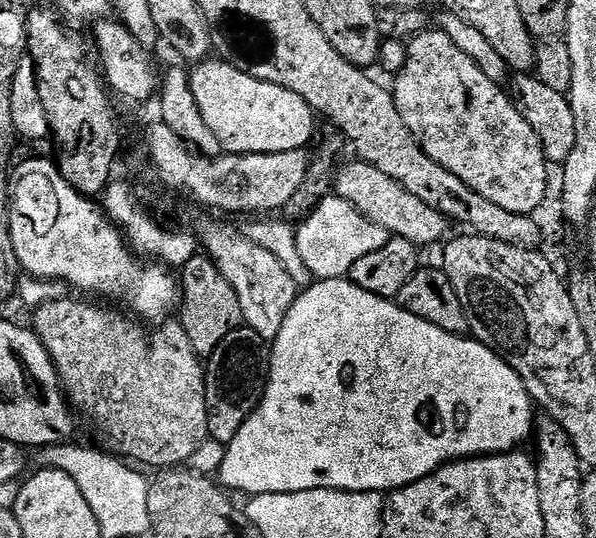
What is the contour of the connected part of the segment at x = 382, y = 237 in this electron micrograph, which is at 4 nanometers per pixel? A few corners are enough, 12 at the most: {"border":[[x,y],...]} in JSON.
{"border":[[330,196],[296,227],[314,279],[344,278],[391,235]]}

